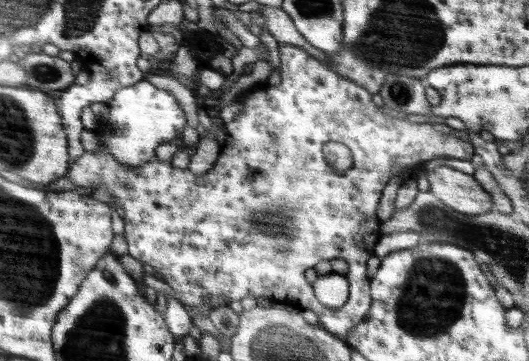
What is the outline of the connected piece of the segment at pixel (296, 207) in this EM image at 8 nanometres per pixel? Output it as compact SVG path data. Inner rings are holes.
M280 43L278 45L278 56L280 57L280 73L281 81L278 86L266 87L266 98L268 100L254 100L254 94L250 96L250 92L242 92L240 102L244 105L244 109L240 110L231 122L223 125L222 130L225 131L225 144L221 148L218 160L215 162L214 168L208 170L202 176L192 174L188 169L172 168L170 162L162 162L158 158L154 158L142 166L126 166L120 164L118 160L114 160L112 154L108 154L104 140L98 139L99 151L84 151L74 163L70 163L70 174L66 178L76 184L76 186L90 186L93 189L104 188L109 191L113 197L113 202L118 202L124 210L124 238L128 241L128 254L132 258L136 258L141 263L150 264L156 270L156 274L162 274L162 281L171 286L176 293L176 300L180 301L190 316L209 315L214 307L230 304L234 300L251 297L257 299L260 296L266 296L273 299L276 303L286 306L291 305L302 309L313 310L319 318L319 326L333 332L334 335L342 337L342 340L350 334L354 327L358 326L364 320L364 316L368 314L370 308L370 292L368 292L368 270L366 270L366 260L372 256L370 250L374 250L378 238L366 238L366 236L380 236L380 222L377 218L377 208L380 206L381 196L388 184L397 177L403 176L412 170L423 171L429 161L438 159L438 156L448 156L464 160L471 160L476 150L473 144L468 143L456 137L456 135L444 136L440 132L434 130L432 122L414 123L404 119L388 118L386 114L382 114L378 110L378 106L372 102L372 94L368 92L362 85L354 84L353 80L343 77L336 71L332 71L327 64L318 61L315 57L304 51L298 45L288 43ZM326 142L342 142L350 148L353 156L352 166L345 171L337 171L329 166L324 159L322 146ZM332 258L342 258L348 264L348 272L345 275L349 282L348 300L340 306L340 308L330 308L324 306L314 294L313 284L306 280L305 272L308 268L312 268L318 262L328 262Z

